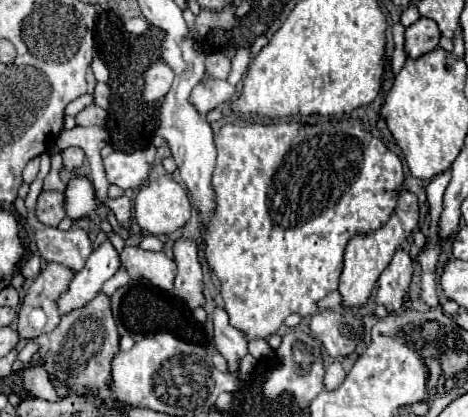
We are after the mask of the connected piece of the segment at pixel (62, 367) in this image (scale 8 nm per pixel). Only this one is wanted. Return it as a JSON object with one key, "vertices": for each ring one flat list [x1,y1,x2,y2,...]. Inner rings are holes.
{"vertices":[[99,292,85,308,73,310,65,316,61,316,59,326,53,332,41,334,39,338,35,338,35,342,41,346,39,348,39,356,45,362,45,368,51,376,55,376,59,382,69,384,71,392,83,392,87,390,97,390,97,388,105,388,111,382,111,360,119,350,119,334,117,334,117,326,115,320,111,316,111,302,107,298,105,292]]}

